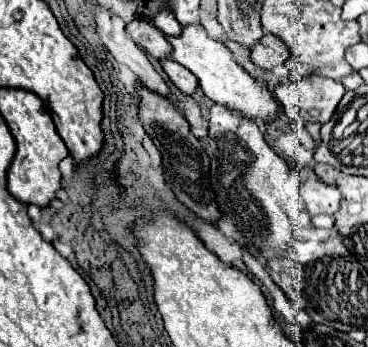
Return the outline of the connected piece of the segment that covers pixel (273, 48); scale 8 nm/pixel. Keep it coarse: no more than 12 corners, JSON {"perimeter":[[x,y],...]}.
{"perimeter":[[273,34],[251,46],[251,62],[273,70],[289,60],[289,50]]}

